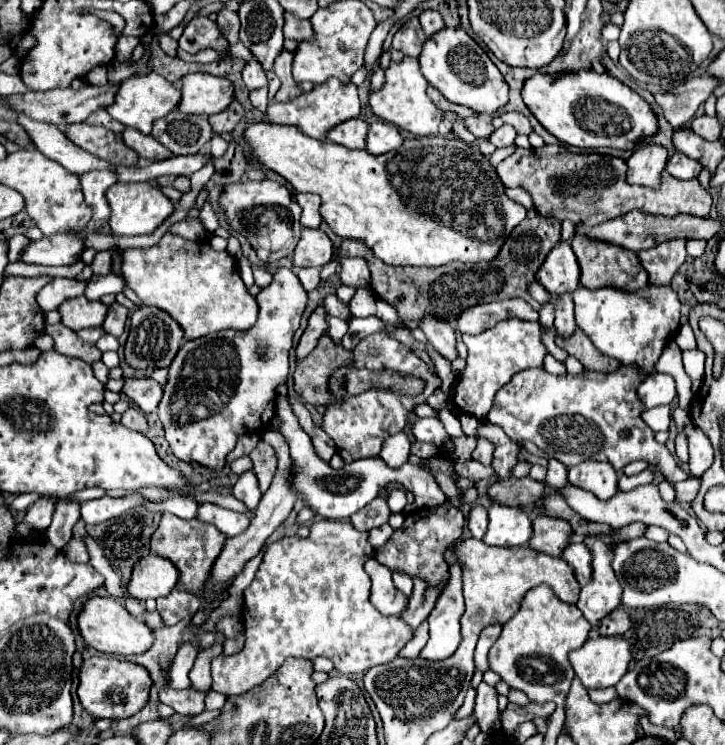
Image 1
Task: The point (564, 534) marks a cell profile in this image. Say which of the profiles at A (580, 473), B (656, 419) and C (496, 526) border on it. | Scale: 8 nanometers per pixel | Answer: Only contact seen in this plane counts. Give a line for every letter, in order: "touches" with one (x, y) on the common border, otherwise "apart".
A: apart
B: apart
C: touches (532, 531)

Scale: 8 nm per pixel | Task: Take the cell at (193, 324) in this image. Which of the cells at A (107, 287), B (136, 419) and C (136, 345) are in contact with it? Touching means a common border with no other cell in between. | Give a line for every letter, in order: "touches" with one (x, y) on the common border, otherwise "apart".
A: touches (125, 282)
B: apart
C: touches (170, 317)

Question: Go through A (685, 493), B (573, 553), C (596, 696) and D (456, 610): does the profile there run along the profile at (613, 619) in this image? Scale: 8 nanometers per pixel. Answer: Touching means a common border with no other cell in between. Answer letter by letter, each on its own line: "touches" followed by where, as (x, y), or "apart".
A: apart
B: apart
C: apart
D: apart

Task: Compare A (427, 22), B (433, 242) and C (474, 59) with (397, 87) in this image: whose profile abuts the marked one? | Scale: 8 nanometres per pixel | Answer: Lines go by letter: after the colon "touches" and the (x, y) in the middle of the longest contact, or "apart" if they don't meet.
A: apart
B: touches (425, 135)
C: touches (421, 71)

